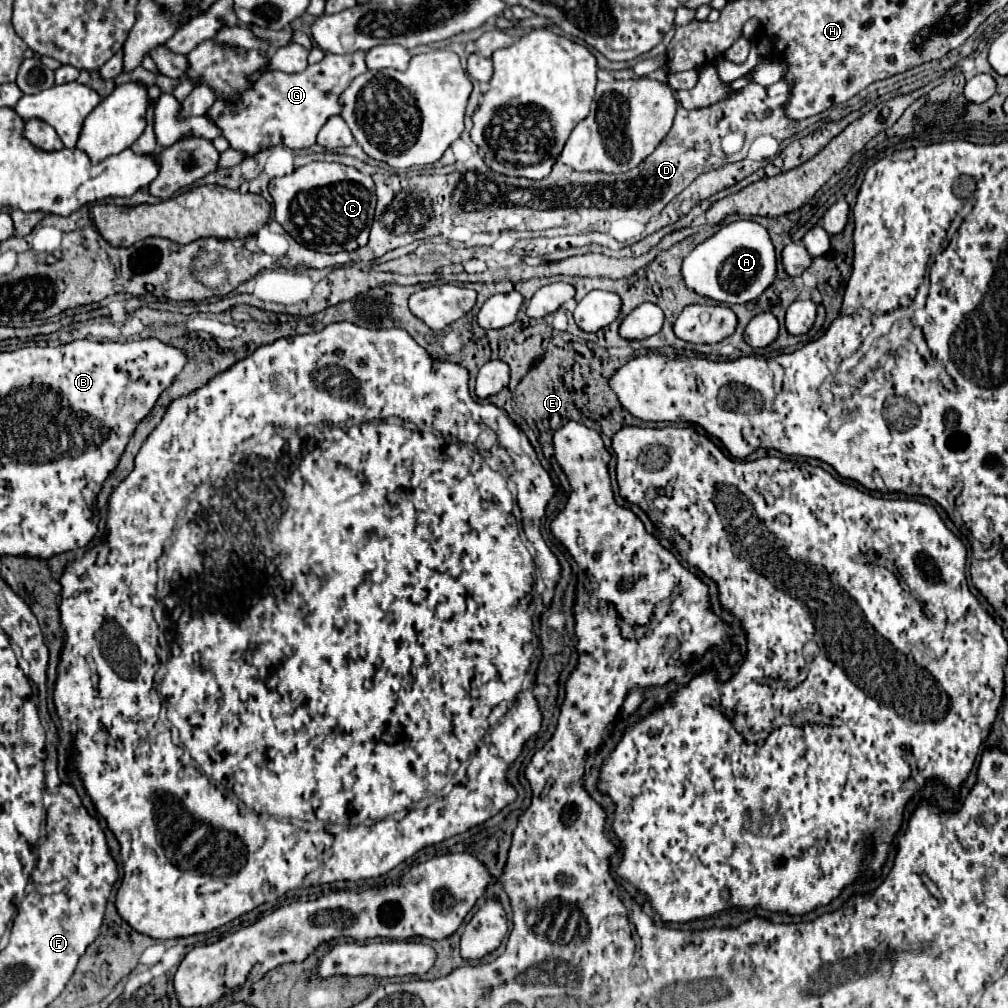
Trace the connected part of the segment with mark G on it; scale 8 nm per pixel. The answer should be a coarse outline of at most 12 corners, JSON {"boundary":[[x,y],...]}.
{"boundary":[[364,51],[268,71],[216,99],[206,117],[252,157],[306,149],[340,93],[368,71]]}

